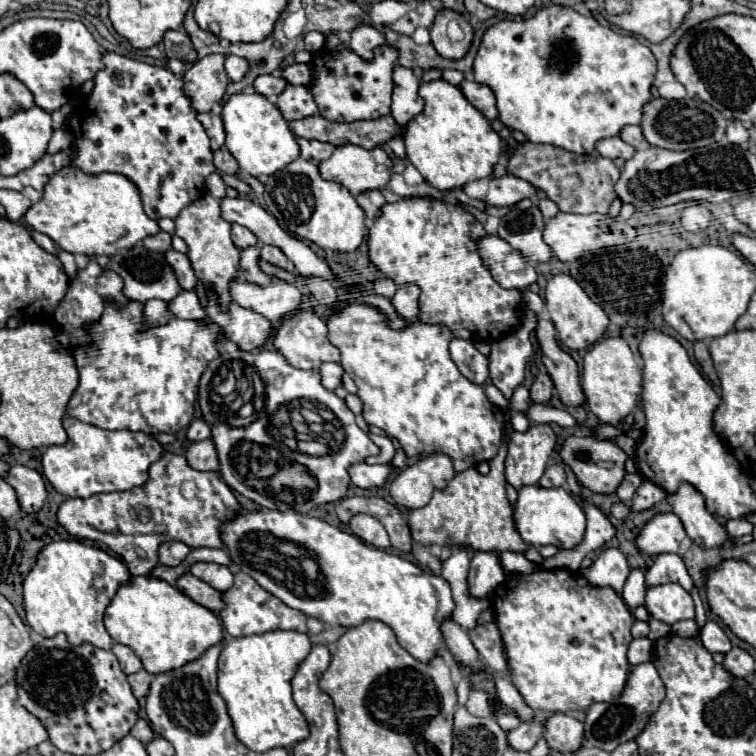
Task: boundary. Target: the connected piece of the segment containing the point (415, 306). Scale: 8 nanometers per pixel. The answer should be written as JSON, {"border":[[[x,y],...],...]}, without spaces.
{"border":[[[403,284],[397,288],[395,296],[391,298],[391,304],[395,306],[395,312],[401,318],[415,320],[419,314],[419,286],[415,284]]]}

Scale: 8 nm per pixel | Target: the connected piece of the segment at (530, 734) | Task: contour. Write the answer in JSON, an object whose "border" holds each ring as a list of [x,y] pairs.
{"border":[[[537,712],[535,720],[531,724],[527,722],[521,722],[515,730],[509,730],[507,732],[507,740],[509,740],[509,746],[517,752],[527,752],[535,746],[535,742],[543,736],[543,722],[545,722],[547,714],[545,712]]]}

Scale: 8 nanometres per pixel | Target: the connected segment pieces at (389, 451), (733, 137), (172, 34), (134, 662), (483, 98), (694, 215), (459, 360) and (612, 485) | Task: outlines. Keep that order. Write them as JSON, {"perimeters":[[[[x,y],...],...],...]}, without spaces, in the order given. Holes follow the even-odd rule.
{"perimeters":[[[[367,432],[369,434],[369,438],[379,446],[379,454],[377,456],[371,456],[371,458],[367,458],[365,462],[367,464],[383,464],[383,462],[389,462],[391,458],[393,458],[393,454],[395,454],[395,446],[393,446],[393,442],[391,442],[391,438],[387,438],[387,436],[375,436],[373,432]]],[[[731,120],[729,126],[727,126],[727,140],[731,144],[745,144],[749,140],[749,132],[747,132],[747,126],[739,120]]],[[[169,30],[163,38],[165,44],[165,54],[169,58],[179,58],[181,62],[195,62],[197,60],[197,52],[191,44],[191,38],[187,32],[181,30]]],[[[115,644],[111,650],[113,650],[113,654],[119,658],[121,670],[123,670],[125,674],[133,674],[133,672],[139,672],[139,670],[143,668],[143,664],[139,662],[137,654],[135,654],[131,648],[121,646],[121,644]]],[[[463,80],[461,82],[461,92],[465,94],[465,98],[479,110],[483,112],[483,116],[487,120],[497,118],[497,106],[495,106],[495,96],[491,94],[489,86],[483,86],[475,80]]],[[[691,204],[681,212],[681,224],[689,232],[705,230],[711,222],[711,212],[703,204]]],[[[453,338],[451,340],[451,358],[461,370],[465,378],[469,378],[475,384],[483,384],[489,376],[487,372],[487,358],[469,342],[463,338]]],[[[571,436],[565,440],[563,448],[561,448],[561,458],[567,466],[571,466],[571,470],[575,472],[577,480],[587,486],[593,492],[599,494],[613,494],[617,490],[617,486],[621,484],[621,480],[625,478],[625,462],[627,462],[627,454],[623,454],[623,450],[619,446],[615,446],[615,442],[603,442],[603,440],[595,440],[595,438],[579,438],[579,436]],[[611,460],[615,462],[615,468],[605,468],[601,466],[601,462]]]]}

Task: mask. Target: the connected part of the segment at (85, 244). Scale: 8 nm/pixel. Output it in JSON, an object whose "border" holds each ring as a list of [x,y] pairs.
{"border":[[[73,164],[49,178],[43,198],[27,210],[25,222],[33,230],[47,234],[61,250],[87,256],[111,256],[117,250],[131,248],[137,240],[157,234],[157,222],[147,218],[139,190],[135,190],[135,184],[129,178],[111,172],[87,174]]]}

